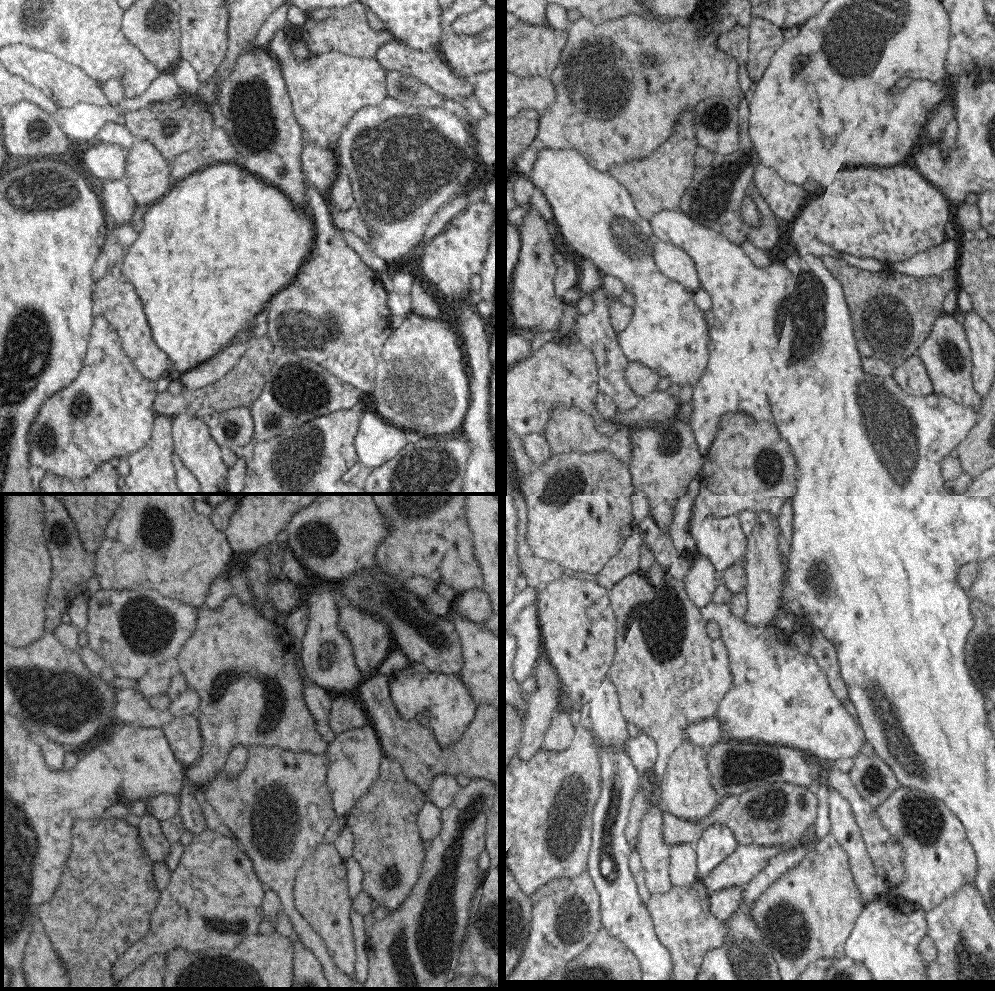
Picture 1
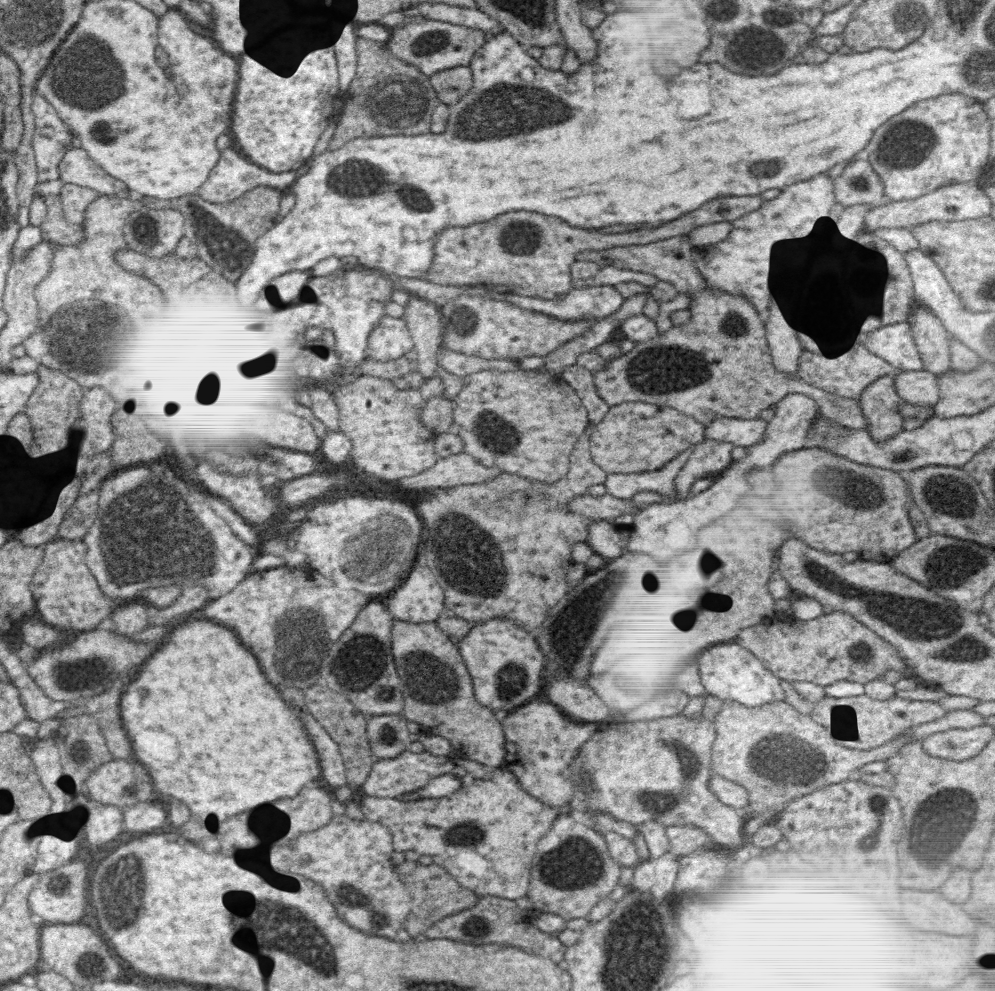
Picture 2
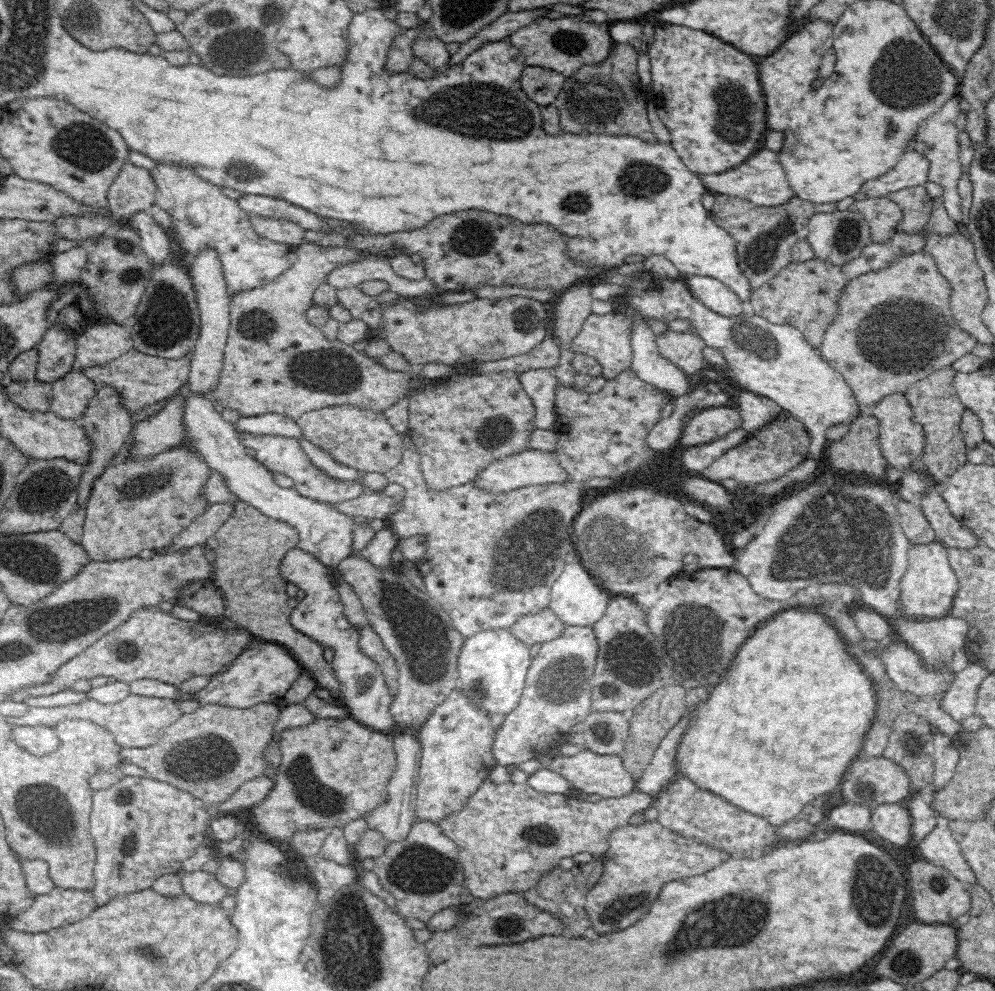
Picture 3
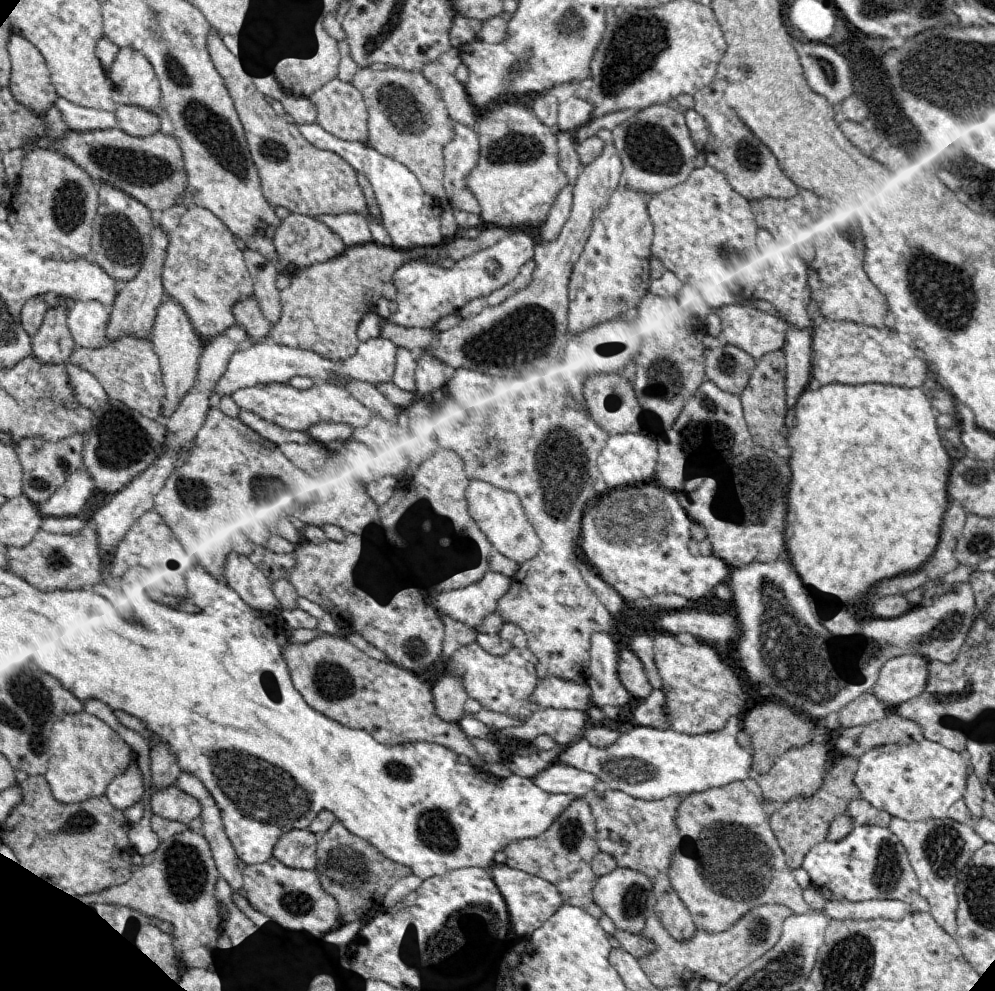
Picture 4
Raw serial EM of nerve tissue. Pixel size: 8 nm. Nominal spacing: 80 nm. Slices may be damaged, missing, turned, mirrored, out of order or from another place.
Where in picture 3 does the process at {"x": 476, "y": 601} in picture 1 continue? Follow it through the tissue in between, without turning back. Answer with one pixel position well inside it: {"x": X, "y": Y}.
{"x": 377, "y": 552}

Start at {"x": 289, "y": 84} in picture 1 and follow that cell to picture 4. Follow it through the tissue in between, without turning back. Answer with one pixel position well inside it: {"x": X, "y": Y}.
{"x": 900, "y": 678}

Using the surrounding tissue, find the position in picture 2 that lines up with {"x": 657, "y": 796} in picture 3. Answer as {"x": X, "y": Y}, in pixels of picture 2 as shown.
{"x": 337, "y": 796}

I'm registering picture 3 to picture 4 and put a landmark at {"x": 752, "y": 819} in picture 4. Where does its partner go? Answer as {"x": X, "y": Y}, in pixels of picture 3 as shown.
{"x": 890, "y": 379}

